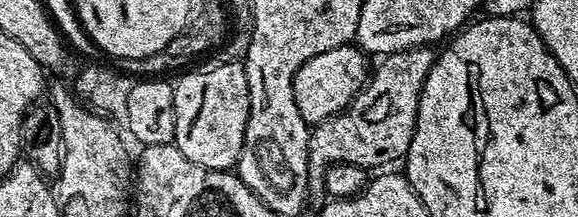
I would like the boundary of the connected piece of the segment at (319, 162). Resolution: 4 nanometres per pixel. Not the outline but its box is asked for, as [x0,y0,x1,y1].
[308,46,436,195]

